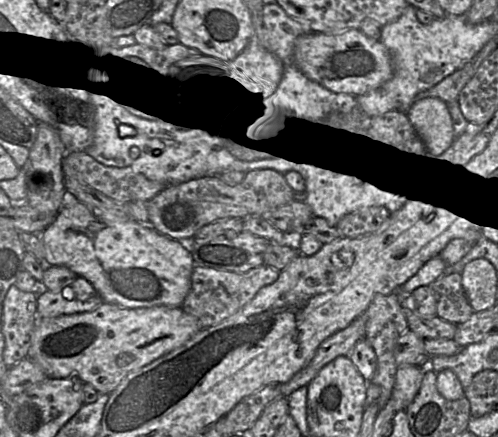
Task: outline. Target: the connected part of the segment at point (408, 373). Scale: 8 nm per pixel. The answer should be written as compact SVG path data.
M416 365L398 366L396 381L392 392L396 410L405 410L417 395L426 369Z

